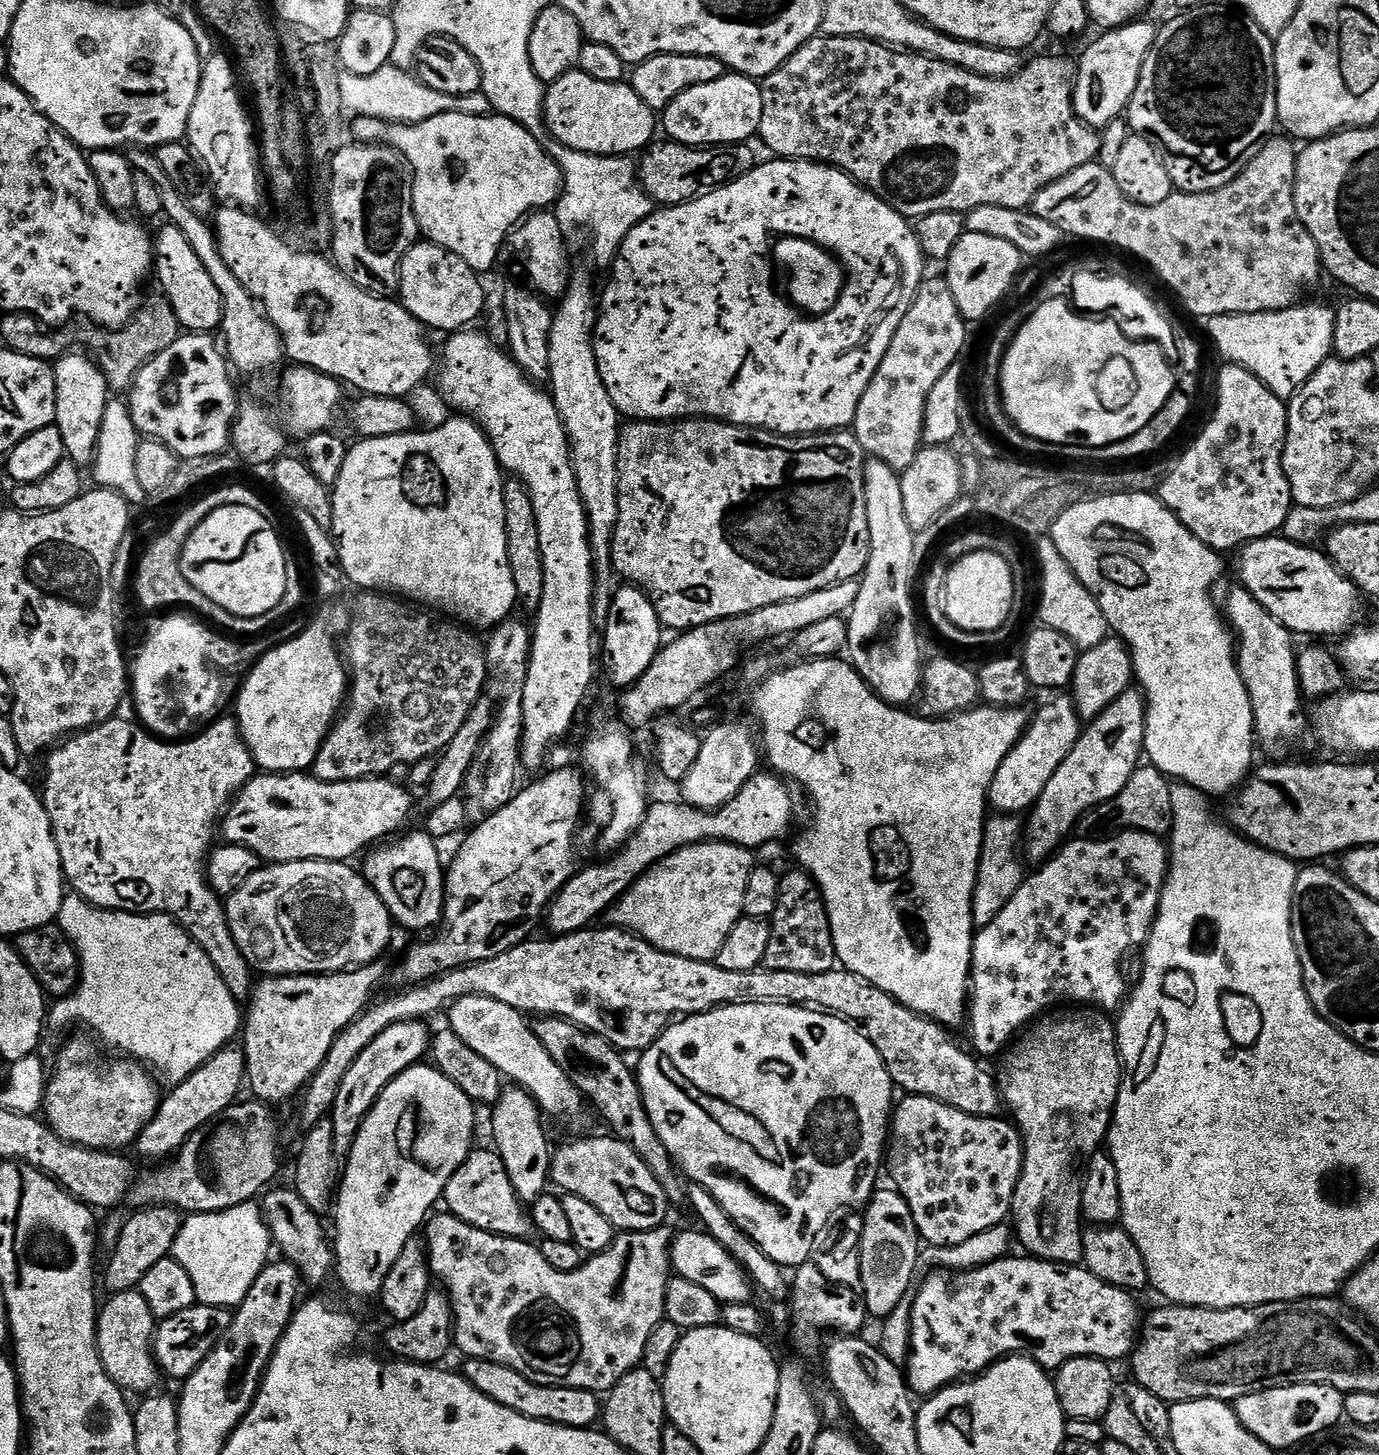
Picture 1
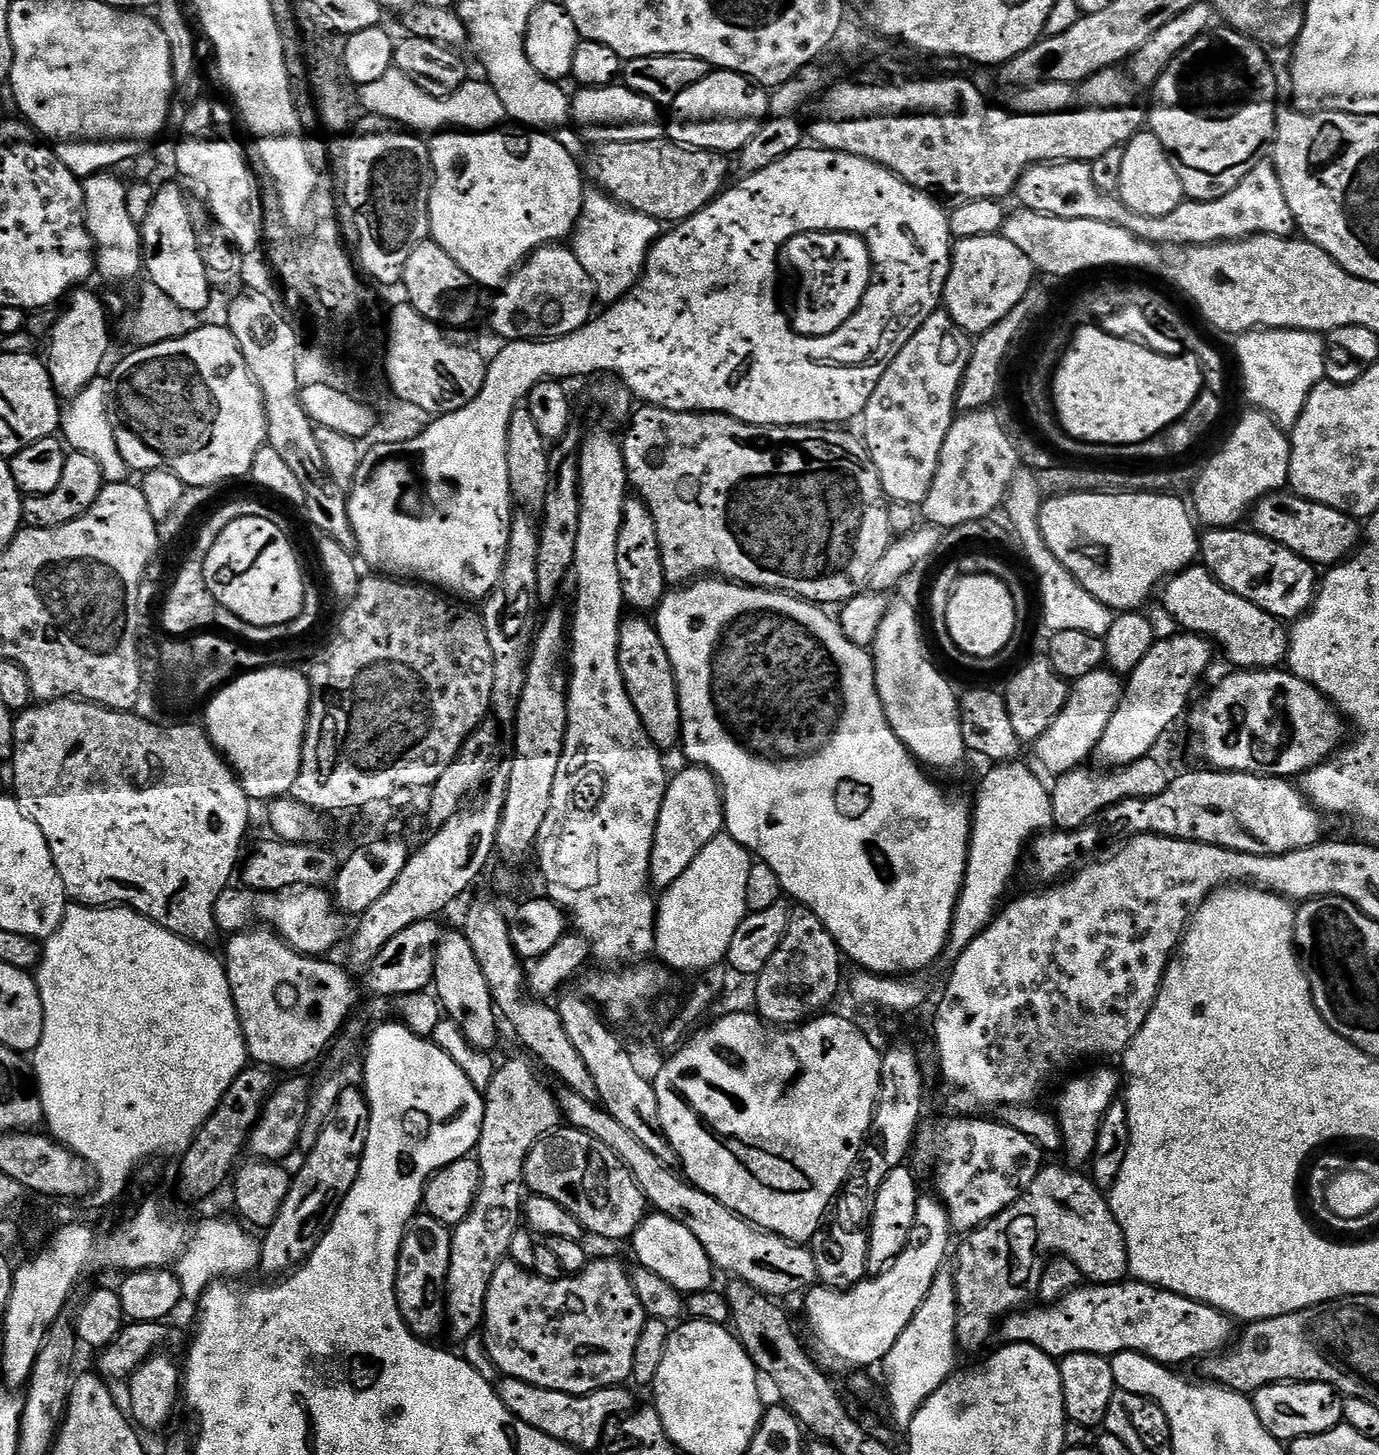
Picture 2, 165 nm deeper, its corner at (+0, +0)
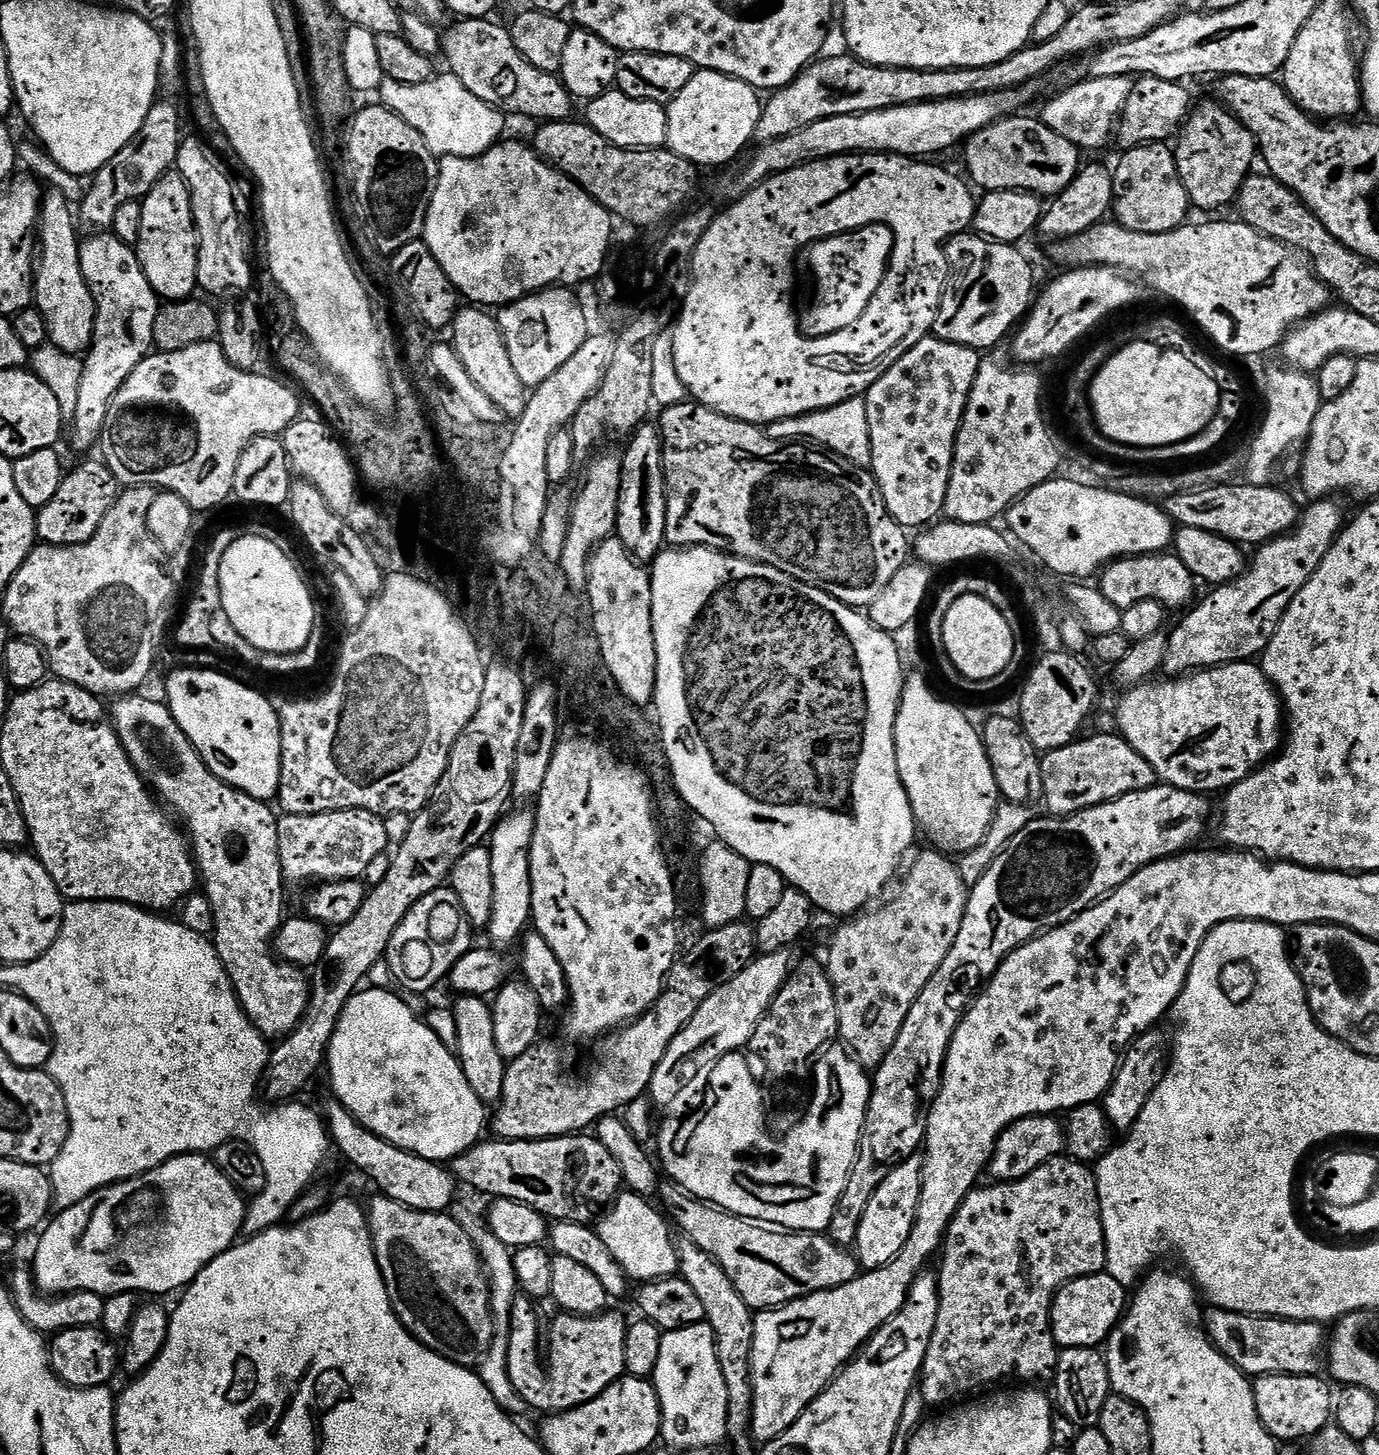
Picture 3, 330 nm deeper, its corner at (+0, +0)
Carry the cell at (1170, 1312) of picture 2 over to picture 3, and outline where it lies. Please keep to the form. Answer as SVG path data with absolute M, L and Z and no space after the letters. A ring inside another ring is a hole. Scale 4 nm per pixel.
M1218 1307L1211 1311L1202 1320L1208 1339L1245 1376L1314 1376L1321 1371L1322 1357L1326 1352L1323 1323L1280 1320L1277 1316L1247 1316L1245 1312Z

